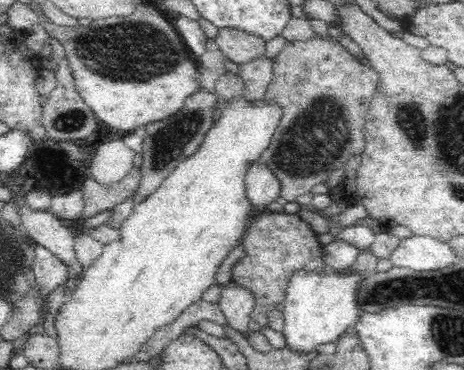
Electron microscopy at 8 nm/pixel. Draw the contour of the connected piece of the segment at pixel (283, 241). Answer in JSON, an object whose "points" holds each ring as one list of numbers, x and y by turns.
{"points":[[285,212,265,214,256,218,242,237,247,256,235,266,233,281,249,287,255,295,256,306,251,320,263,327,267,325,267,314,284,301,285,286,289,276,299,268,317,269,324,263,317,235,299,215]]}

